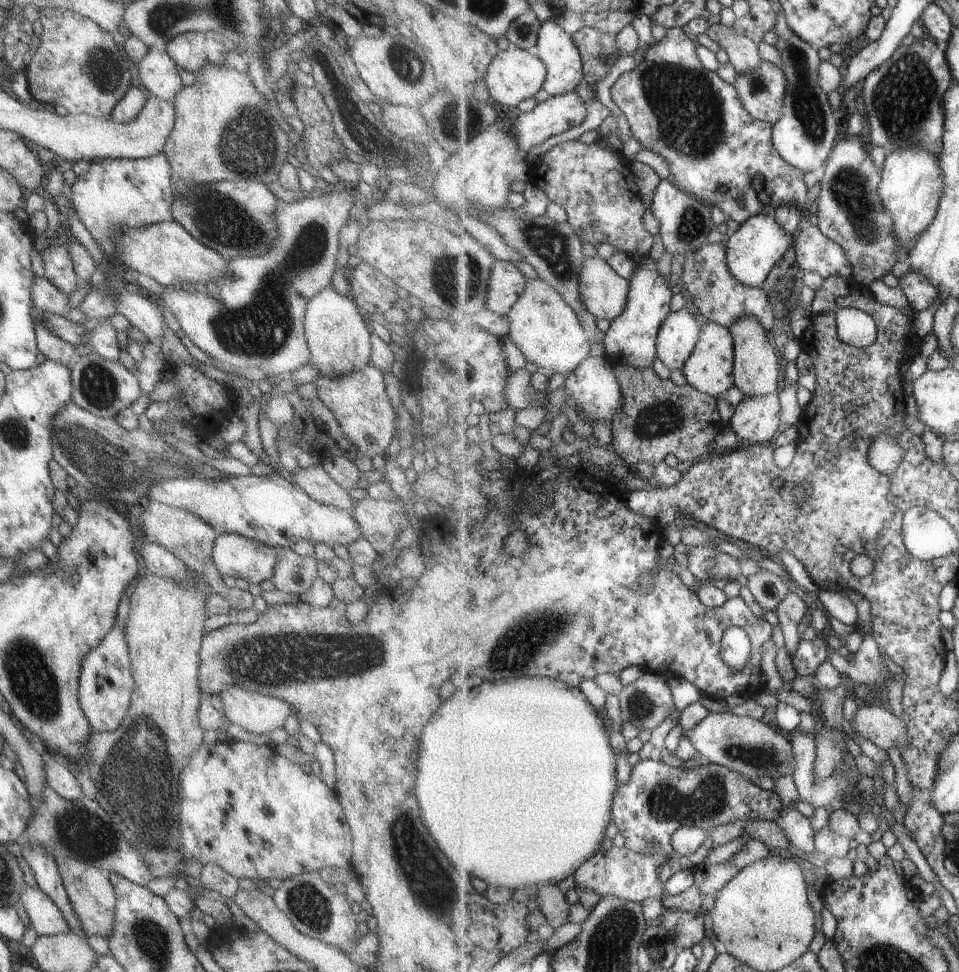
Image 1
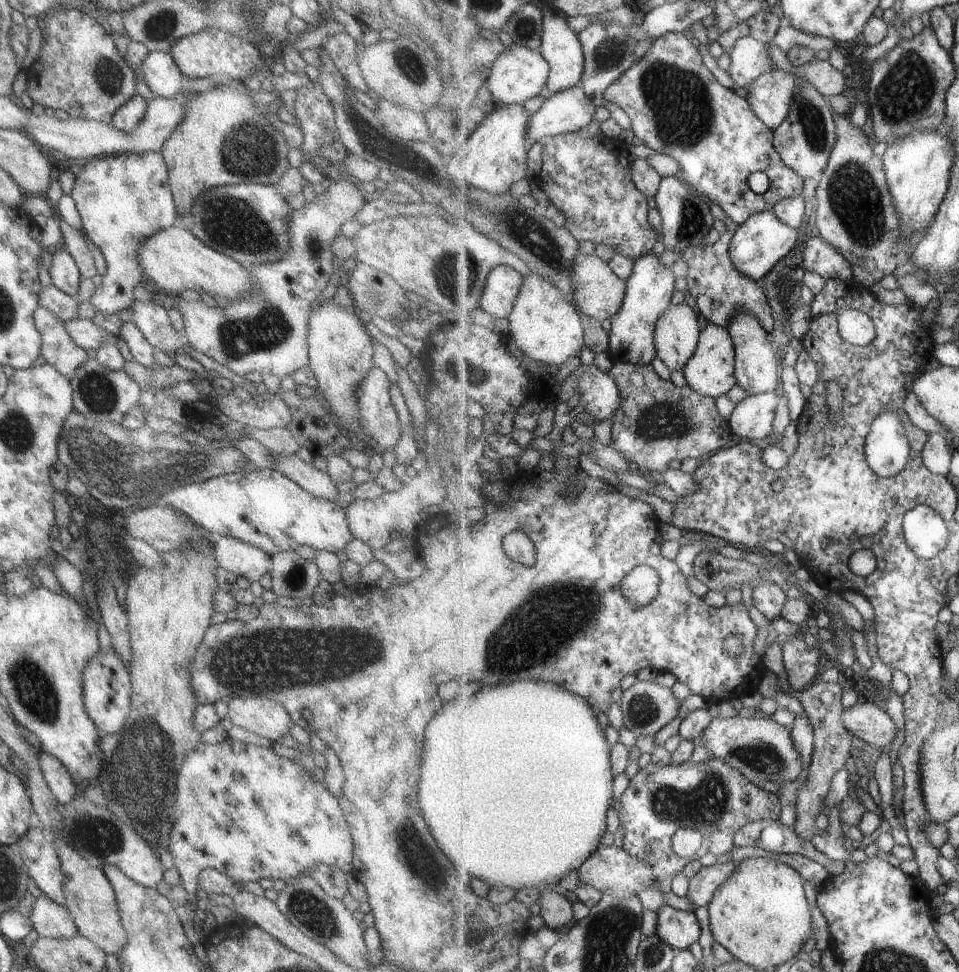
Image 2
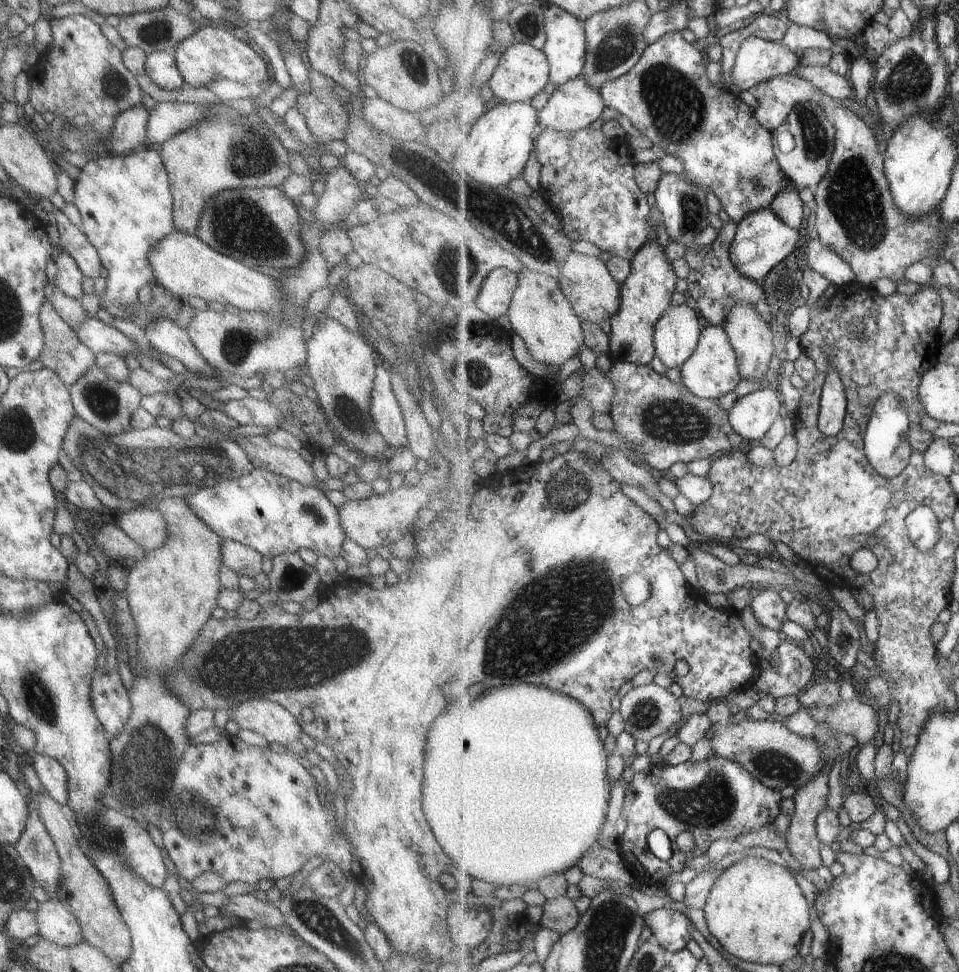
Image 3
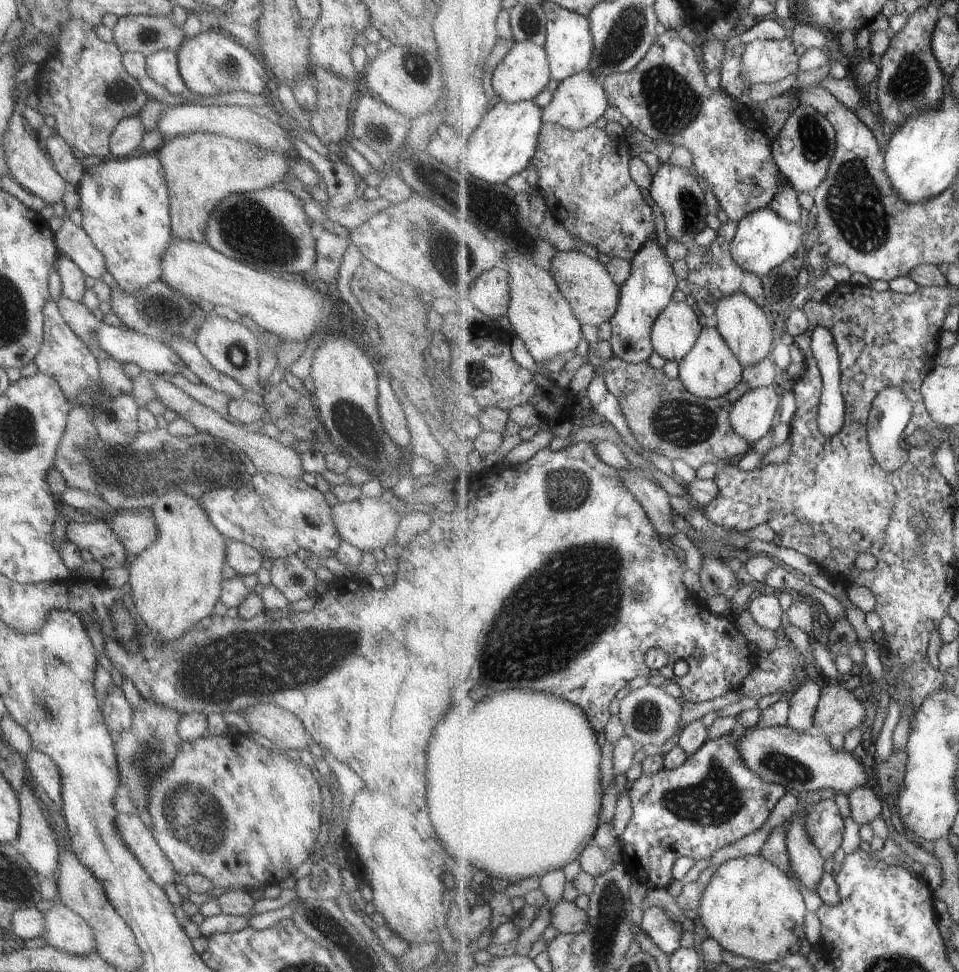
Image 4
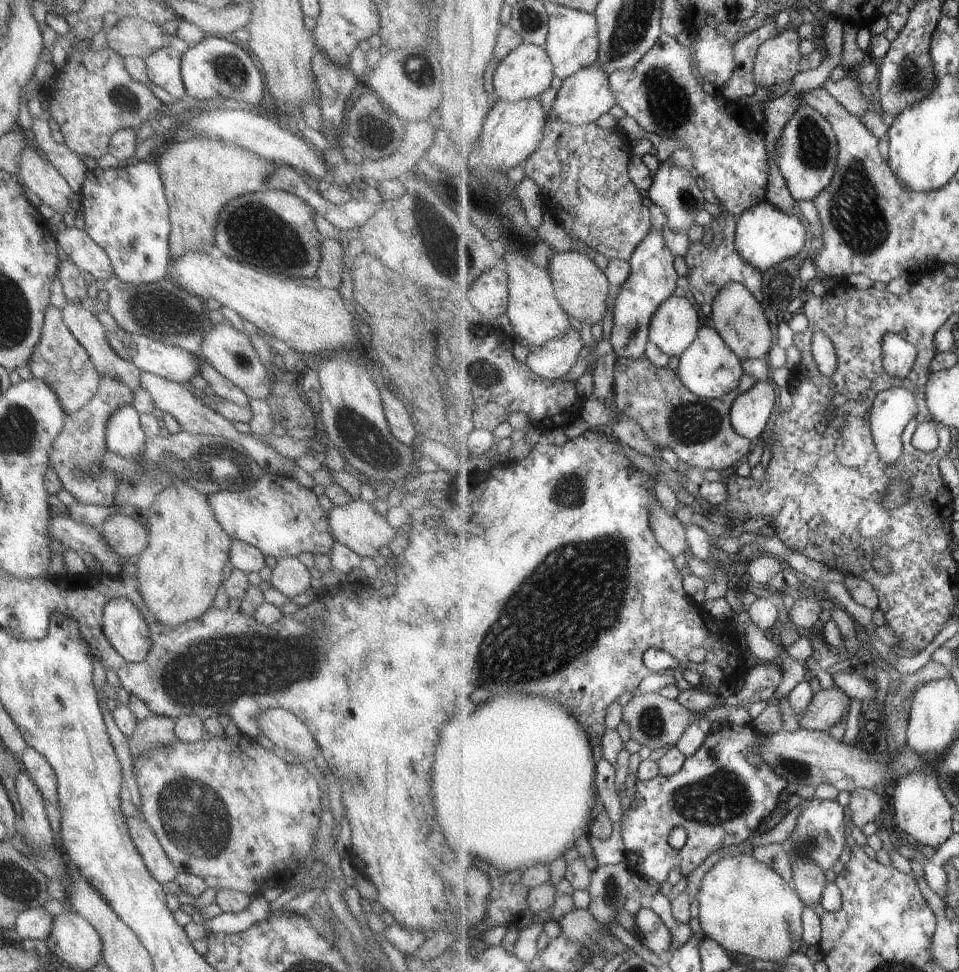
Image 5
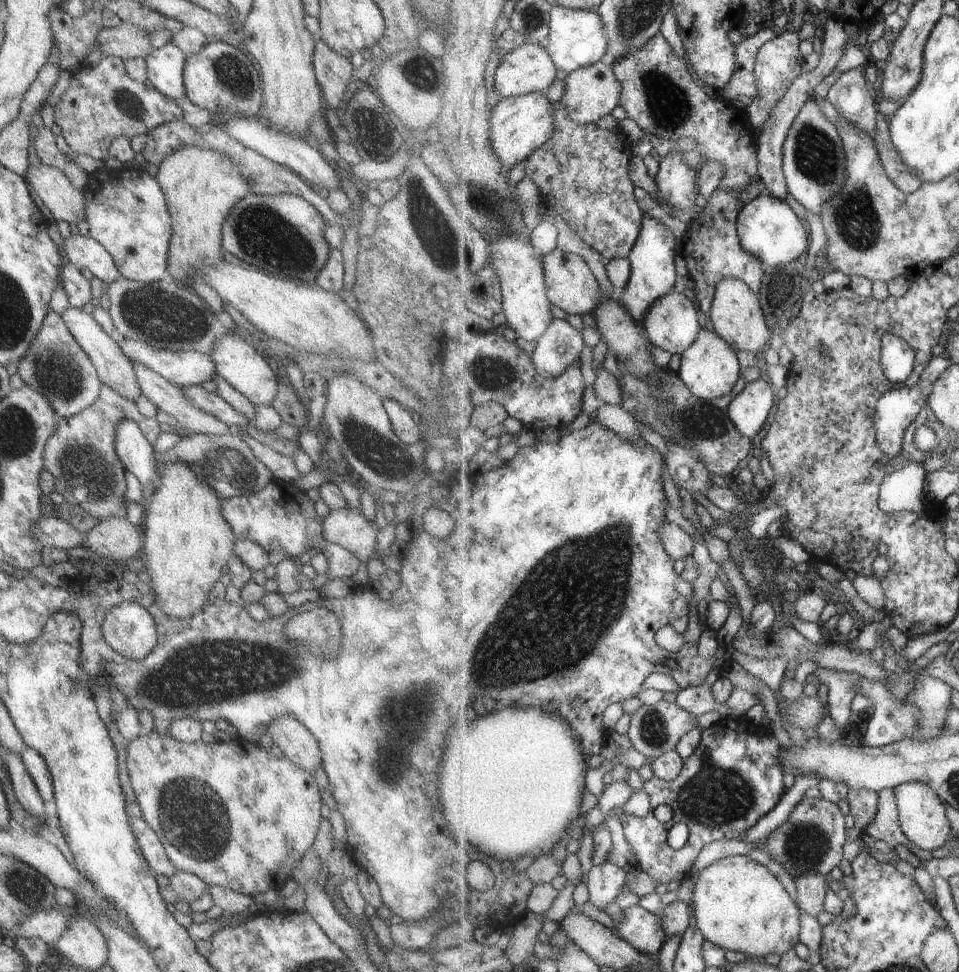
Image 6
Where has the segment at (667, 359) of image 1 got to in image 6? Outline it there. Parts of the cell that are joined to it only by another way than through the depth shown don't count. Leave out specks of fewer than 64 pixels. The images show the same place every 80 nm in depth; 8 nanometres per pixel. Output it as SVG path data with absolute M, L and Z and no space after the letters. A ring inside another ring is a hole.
M671 291L653 304L643 325L655 346L682 355L698 339L702 317L688 296Z

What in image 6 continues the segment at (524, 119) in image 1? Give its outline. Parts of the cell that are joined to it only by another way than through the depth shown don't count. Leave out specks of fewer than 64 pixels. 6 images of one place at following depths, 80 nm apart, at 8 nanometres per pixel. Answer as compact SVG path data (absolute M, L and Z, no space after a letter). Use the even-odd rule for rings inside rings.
M605 60L569 73L564 81L565 89L560 104L575 122L595 124L603 116L611 114L620 105L622 86L614 73L613 67Z

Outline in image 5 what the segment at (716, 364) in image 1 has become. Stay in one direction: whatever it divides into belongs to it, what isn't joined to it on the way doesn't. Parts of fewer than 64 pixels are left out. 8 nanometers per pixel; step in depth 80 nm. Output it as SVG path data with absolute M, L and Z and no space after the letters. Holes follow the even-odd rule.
M706 324L699 332L699 340L679 357L678 376L687 389L690 389L696 396L703 399L721 399L738 389L740 381L745 375L740 357L721 334L713 327L709 328Z

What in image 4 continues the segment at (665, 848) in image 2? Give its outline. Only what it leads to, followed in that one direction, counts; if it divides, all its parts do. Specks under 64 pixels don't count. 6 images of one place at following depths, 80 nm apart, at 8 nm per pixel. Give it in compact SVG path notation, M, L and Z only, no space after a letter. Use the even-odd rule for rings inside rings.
M739 729L716 740L709 740L679 768L663 768L655 774L643 774L629 787L633 814L621 835L620 850L634 858L635 864L640 867L635 876L648 888L668 887L673 881L673 864L683 856L695 861L703 860L753 832L760 834L779 800L787 794L788 790L783 784L769 784L747 766L743 754L739 752Z

